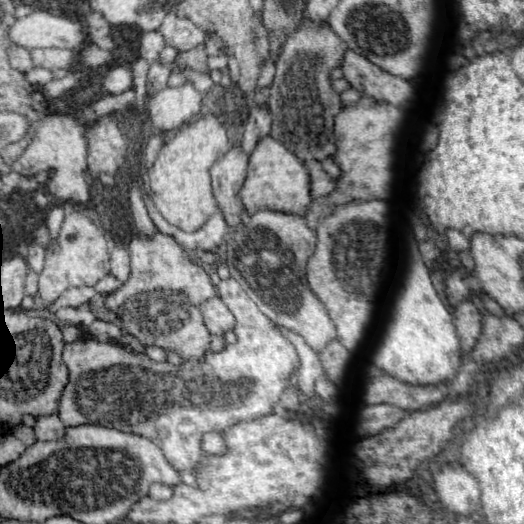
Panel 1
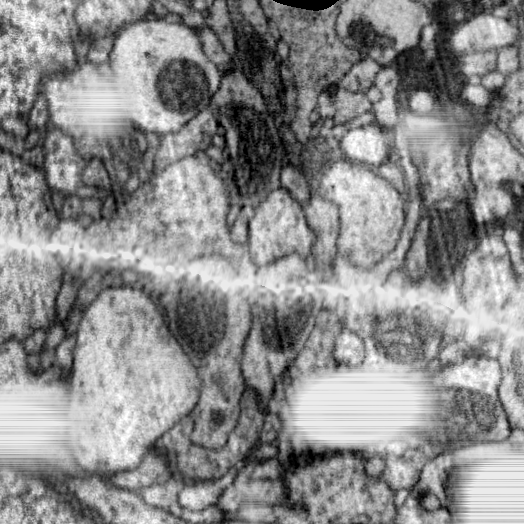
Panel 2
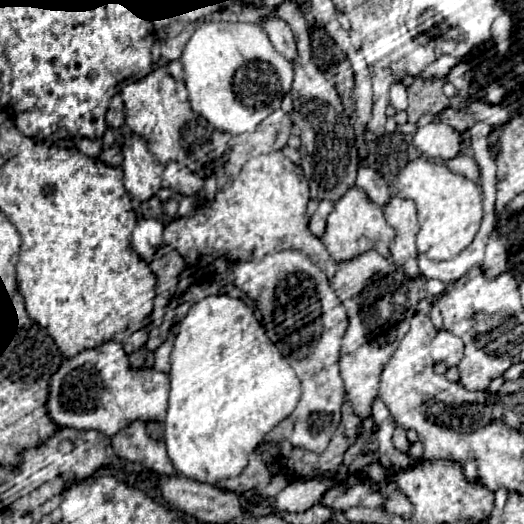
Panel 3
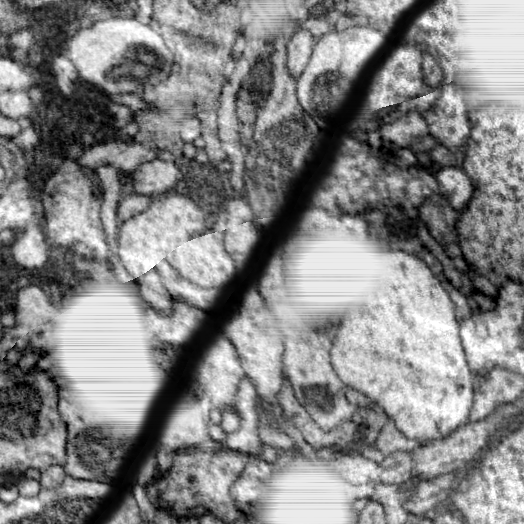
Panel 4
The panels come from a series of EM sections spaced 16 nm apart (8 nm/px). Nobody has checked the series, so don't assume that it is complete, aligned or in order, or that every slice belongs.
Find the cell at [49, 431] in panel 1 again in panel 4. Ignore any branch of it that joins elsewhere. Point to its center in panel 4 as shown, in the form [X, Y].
[54, 476]

